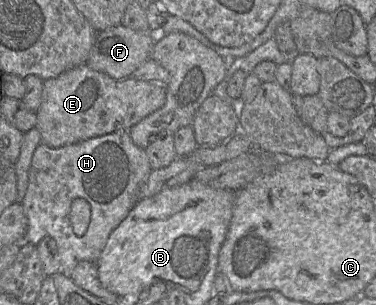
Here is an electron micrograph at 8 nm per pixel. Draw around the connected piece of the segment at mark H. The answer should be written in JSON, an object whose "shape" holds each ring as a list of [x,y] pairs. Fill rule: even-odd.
{"shape":[[[116,131],[60,148],[53,148],[41,142],[32,156],[28,187],[21,203],[27,219],[24,242],[36,246],[45,237],[54,239],[59,254],[60,273],[70,278],[72,270],[79,262],[97,261],[112,231],[139,201],[139,191],[151,171],[145,150],[132,142],[128,131]],[[75,199],[85,200],[90,208],[90,223],[82,237],[74,234],[69,219],[70,206]]]}

